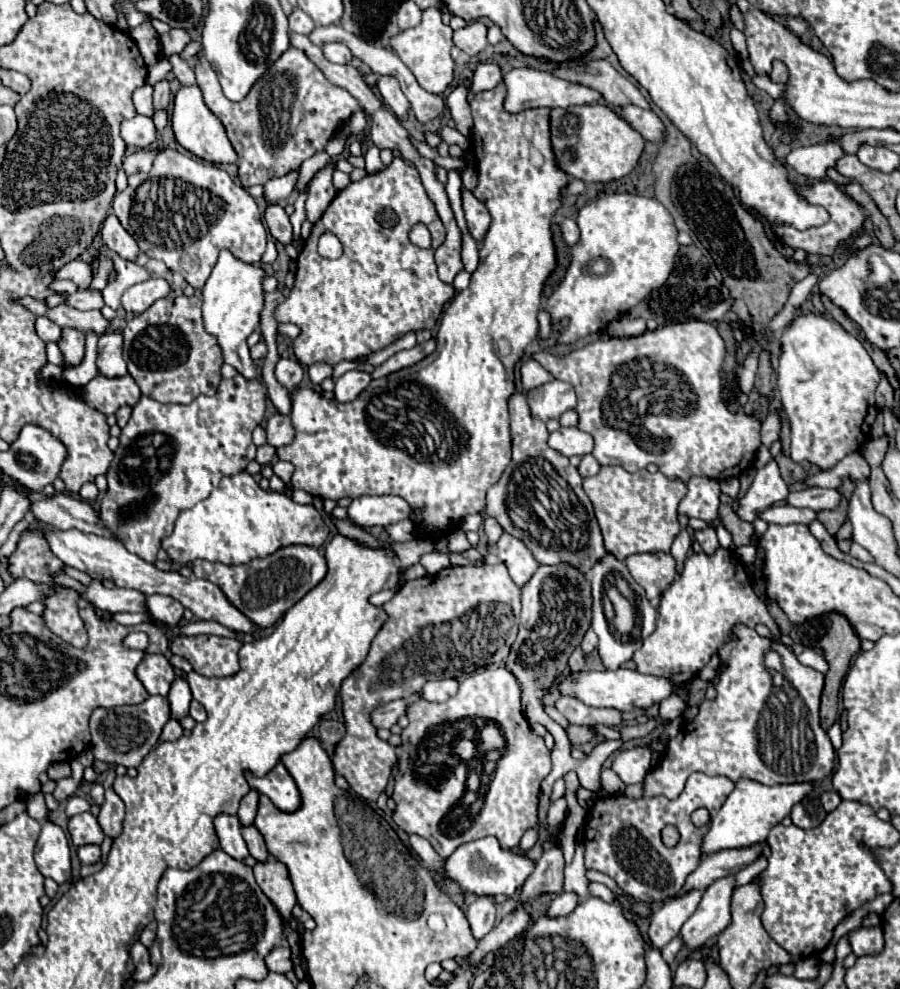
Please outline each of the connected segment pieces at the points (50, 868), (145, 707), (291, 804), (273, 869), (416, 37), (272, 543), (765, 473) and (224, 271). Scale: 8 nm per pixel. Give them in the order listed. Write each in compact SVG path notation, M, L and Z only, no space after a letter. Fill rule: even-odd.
M51 820L43 822L41 836L35 848L35 862L37 862L37 870L43 876L53 878L57 884L63 884L71 874L69 844L65 832Z
M149 696L137 706L115 706L115 708L95 708L89 720L91 730L91 752L97 760L137 768L149 750L159 742L161 730L169 720L169 702L163 696Z
M275 764L275 768L271 772L267 772L263 778L257 778L247 770L245 778L251 788L255 788L259 794L269 796L279 810L291 812L291 810L299 808L299 804L301 804L299 790L283 764Z
M269 856L265 862L255 864L255 880L261 890L271 898L275 908L279 908L285 920L291 918L291 908L295 906L295 892L289 880L289 872L283 862Z
M427 8L423 12L423 20L419 26L403 30L399 36L395 36L391 40L393 50L407 64L407 68L413 72L413 76L419 80L419 84L433 94L441 94L453 82L455 62L449 56L449 50L453 46L451 34L453 34L453 30L447 24L443 24L441 12L437 8Z
M239 472L225 476L209 498L181 512L173 534L163 538L161 546L179 564L189 564L197 558L221 564L247 564L253 558L265 558L293 544L321 548L327 536L329 526L313 504L297 504L285 492L261 490L249 472Z
M771 458L765 468L757 470L751 488L747 490L747 494L739 500L739 510L737 514L747 520L753 522L757 518L759 512L763 512L765 508L769 508L773 502L785 500L789 496L787 484L783 482L777 462Z
M223 250L219 260L203 286L203 322L205 330L217 336L225 362L231 364L245 380L255 380L257 366L249 356L247 338L259 328L259 316L263 310L263 278L265 270L257 264L247 264L233 256L231 250Z

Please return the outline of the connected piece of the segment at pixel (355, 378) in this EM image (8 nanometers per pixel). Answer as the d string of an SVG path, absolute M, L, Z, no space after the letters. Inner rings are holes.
M349 370L345 372L337 384L335 384L335 398L339 402L351 402L355 400L371 382L371 374L369 372L361 372L361 370Z

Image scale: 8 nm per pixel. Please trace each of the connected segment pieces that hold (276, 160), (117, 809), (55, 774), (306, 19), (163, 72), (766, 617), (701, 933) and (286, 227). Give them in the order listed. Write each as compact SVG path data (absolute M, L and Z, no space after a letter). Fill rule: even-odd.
M289 46L275 60L241 102L231 102L223 96L217 74L203 52L197 52L193 60L195 84L201 88L207 108L223 122L227 138L239 156L237 166L243 188L265 184L275 176L285 176L289 170L299 168L303 160L325 148L337 128L359 110L359 102L347 90L331 84L295 46Z
M113 788L105 790L105 802L101 806L101 812L97 816L99 826L107 838L117 838L121 834L121 822L125 816L125 804L123 800L113 792Z
M59 762L59 764L53 764L53 766L49 768L49 780L53 780L53 782L57 782L57 780L69 776L69 774L71 774L69 762Z
M295 8L289 14L289 28L291 28L291 32L307 36L315 28L315 22L311 20L311 16L307 16L307 12L303 12L301 8Z
M159 60L155 66L149 68L149 76L147 76L147 82L153 86L155 82L163 80L167 76L167 72L171 72L171 64L167 60Z
M717 548L715 554L707 556L705 552L699 554L691 554L685 560L685 568L683 574L679 576L679 580L675 580L661 596L661 604L659 604L659 616L657 616L657 628L655 632L643 642L643 646L633 654L633 662L637 664L637 670L641 674L649 674L649 676L659 676L659 678L667 678L669 682L673 682L675 686L679 684L687 684L691 682L699 670L709 662L709 658L717 652L719 644L725 644L731 638L731 626L733 624L745 624L749 628L755 628L757 624L765 624L773 636L781 636L777 622L771 618L767 604L755 594L747 570L745 566L733 556L731 550L725 548Z
M725 876L711 884L695 914L683 924L681 938L685 946L699 948L715 934L723 932L731 924L731 896L735 892L735 876Z
M267 204L265 208L265 222L269 226L269 232L275 240L279 240L281 244L295 244L295 246L303 246L303 238L295 238L293 236L293 226L289 222L289 216L285 214L285 210L279 204Z

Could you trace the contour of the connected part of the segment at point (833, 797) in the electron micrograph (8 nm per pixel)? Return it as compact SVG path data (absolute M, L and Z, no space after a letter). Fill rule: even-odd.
M831 790L831 792L823 792L823 794L821 794L821 802L823 802L825 810L827 810L827 812L831 812L831 810L835 810L835 808L839 806L841 796L839 796L835 790Z

